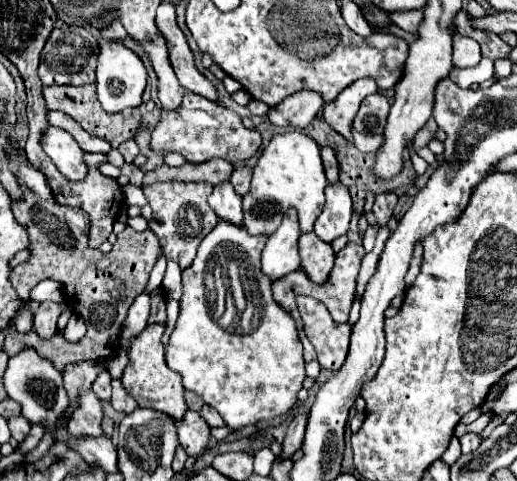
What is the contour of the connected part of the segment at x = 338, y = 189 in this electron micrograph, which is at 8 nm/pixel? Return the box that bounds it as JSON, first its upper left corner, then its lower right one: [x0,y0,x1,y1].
[313,183,353,243]

